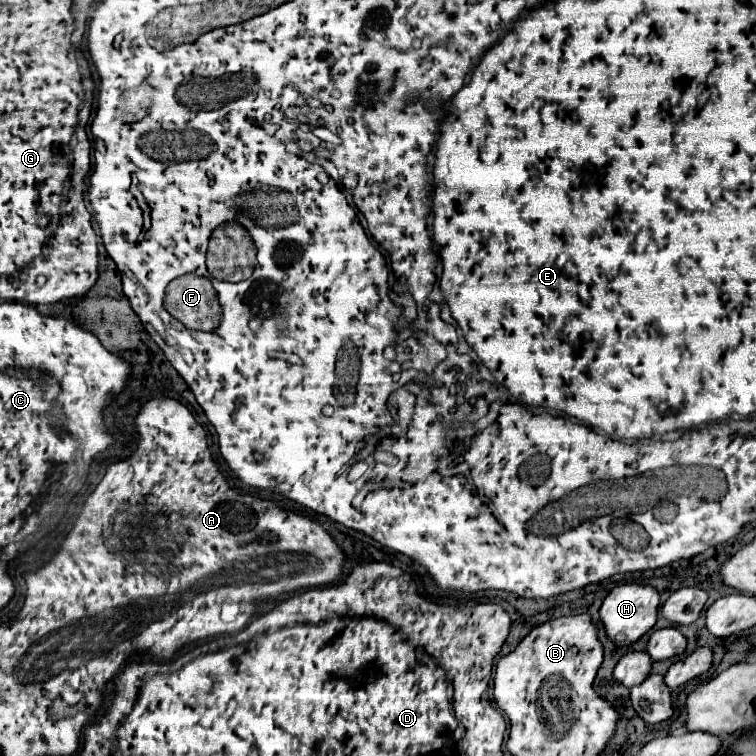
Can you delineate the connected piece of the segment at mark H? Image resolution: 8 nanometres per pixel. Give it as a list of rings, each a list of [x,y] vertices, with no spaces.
[[[621,584],[613,588],[603,600],[599,608],[599,620],[611,642],[615,642],[617,646],[629,646],[655,624],[657,608],[659,608],[659,592],[655,588],[643,584]]]

